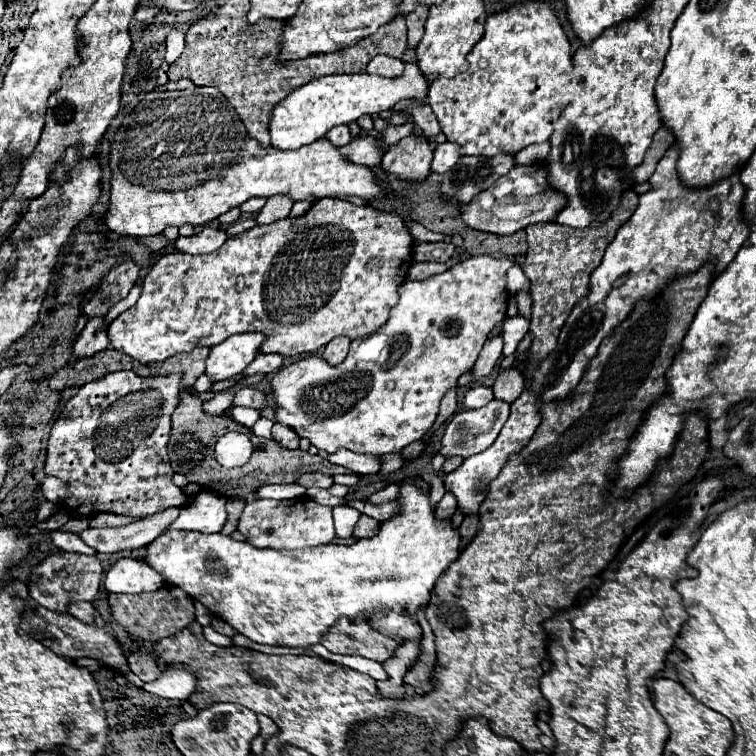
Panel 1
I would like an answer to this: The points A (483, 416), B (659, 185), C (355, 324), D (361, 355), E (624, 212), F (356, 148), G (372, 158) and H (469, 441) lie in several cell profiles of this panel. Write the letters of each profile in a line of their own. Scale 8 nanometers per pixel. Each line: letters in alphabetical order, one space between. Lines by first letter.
A H
B
C
D
E
F G

